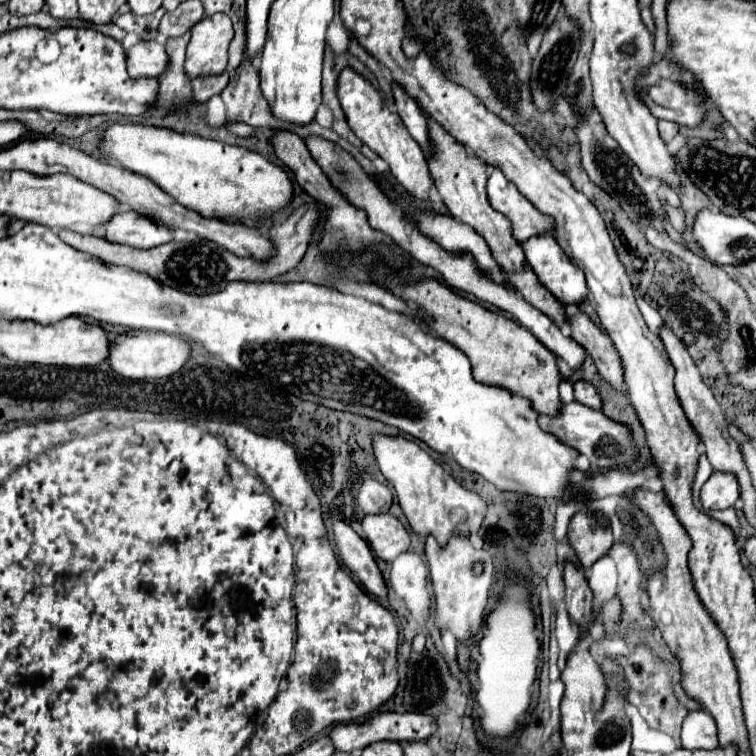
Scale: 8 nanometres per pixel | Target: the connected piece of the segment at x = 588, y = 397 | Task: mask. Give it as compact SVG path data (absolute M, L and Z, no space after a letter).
M577 381L573 383L573 393L575 393L575 401L591 407L591 409L599 409L601 407L601 397L597 393L597 389L587 383L587 381Z

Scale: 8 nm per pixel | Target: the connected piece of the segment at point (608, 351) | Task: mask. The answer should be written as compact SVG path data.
M577 311L571 319L569 319L569 333L575 341L579 341L585 351L593 357L597 371L603 379L607 379L607 383L613 385L615 391L619 393L627 393L625 385L623 385L623 365L621 365L621 357L613 345L613 341L609 339L609 335L605 331L601 331L585 313Z

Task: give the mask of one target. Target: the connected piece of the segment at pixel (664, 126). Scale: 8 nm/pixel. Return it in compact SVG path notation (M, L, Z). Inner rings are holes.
M659 121L659 133L665 143L669 143L677 135L677 131L679 131L679 127L673 121Z

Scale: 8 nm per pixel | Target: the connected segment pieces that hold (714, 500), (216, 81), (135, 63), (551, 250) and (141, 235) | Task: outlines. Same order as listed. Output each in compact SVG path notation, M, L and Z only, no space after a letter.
M715 471L709 481L701 487L701 505L705 511L709 509L729 509L739 499L739 483L735 483L735 475L727 475L723 471Z
M223 71L221 75L209 75L209 77L197 77L193 81L193 97L199 103L209 101L213 95L221 93L229 83L229 75L227 71Z
M141 41L127 49L131 77L157 77L167 67L167 53L159 41Z
M545 233L545 235L537 235L537 237L531 237L527 241L521 243L523 251L525 251L525 257L527 257L527 263L531 265L531 269L535 271L535 275L539 277L539 281L563 303L571 305L579 305L581 301L587 299L587 285L585 285L585 275L583 271L579 271L579 267L573 265L573 261L567 257L567 253L559 247L559 243L555 243L555 237L551 233Z
M135 211L115 215L115 219L107 223L105 237L135 249L151 249L173 239L169 227Z

